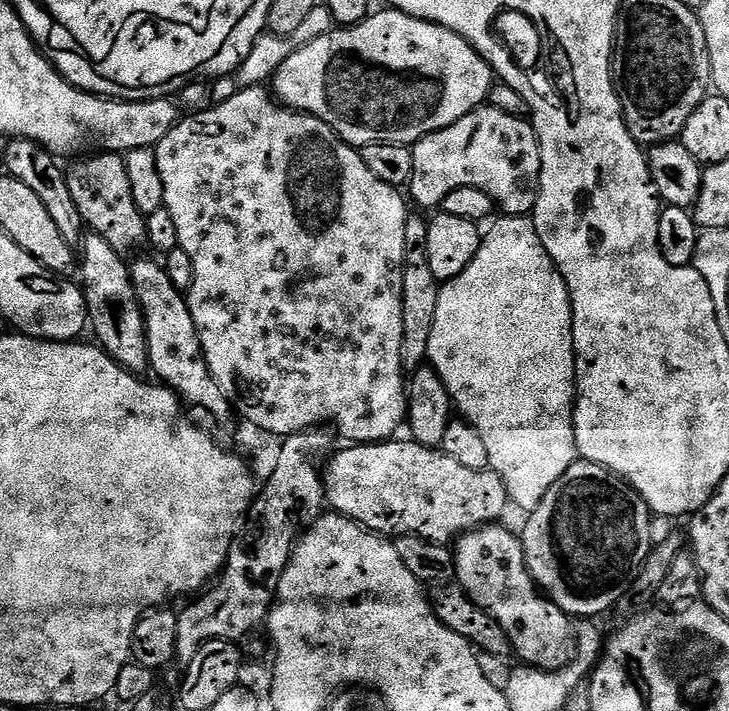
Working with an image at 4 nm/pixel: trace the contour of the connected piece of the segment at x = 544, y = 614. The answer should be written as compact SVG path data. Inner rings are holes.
M500 522L482 524L455 541L455 583L502 626L512 643L514 656L520 659L517 661L530 668L558 668L569 659L574 648L573 621L537 588L526 566L523 539L502 525Z

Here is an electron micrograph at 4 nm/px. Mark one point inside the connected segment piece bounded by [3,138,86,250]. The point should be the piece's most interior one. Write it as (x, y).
(32, 164)

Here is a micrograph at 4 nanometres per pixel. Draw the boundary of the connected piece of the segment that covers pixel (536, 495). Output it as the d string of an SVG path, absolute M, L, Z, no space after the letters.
M501 215L500 221L492 229L483 233L478 254L474 254L474 260L458 278L447 281L441 287L438 294L438 311L434 313L434 330L430 330L430 342L428 343L427 363L440 375L446 390L450 394L455 411L471 426L478 430L478 438L488 451L488 462L491 471L496 472L502 478L502 482L508 491L508 499L523 510L537 508L546 498L546 490L570 470L570 466L576 463L578 453L576 450L576 435L574 434L574 422L572 421L572 409L576 406L576 355L574 354L574 330L572 329L572 303L566 282L562 274L554 266L550 254L546 254L546 246L542 246L542 238L536 233L535 219L528 216Z

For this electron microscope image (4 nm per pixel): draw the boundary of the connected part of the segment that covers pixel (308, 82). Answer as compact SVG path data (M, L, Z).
M373 11L356 24L337 27L335 30L330 30L325 36L314 38L309 44L299 45L289 54L286 62L282 62L282 66L278 66L276 75L270 81L271 91L284 107L292 108L295 112L304 112L307 116L313 116L326 122L326 126L333 128L346 143L351 144L357 150L368 144L407 144L411 146L432 132L442 130L446 126L454 126L454 122L458 122L458 118L466 118L466 114L470 114L487 101L494 83L492 67L480 57L478 50L474 50L474 46L470 46L470 42L466 42L449 28L419 20L406 15L405 12L387 11Z

